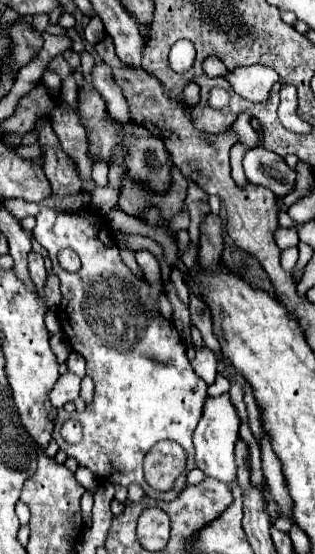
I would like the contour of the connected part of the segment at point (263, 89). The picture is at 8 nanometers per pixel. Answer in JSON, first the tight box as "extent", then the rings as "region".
{"extent":[230,65,278,103],"region":[[[252,65],[252,67],[238,67],[234,75],[230,77],[230,83],[234,81],[234,87],[240,95],[244,95],[252,103],[268,103],[272,85],[278,81],[278,73],[264,65]]]}

